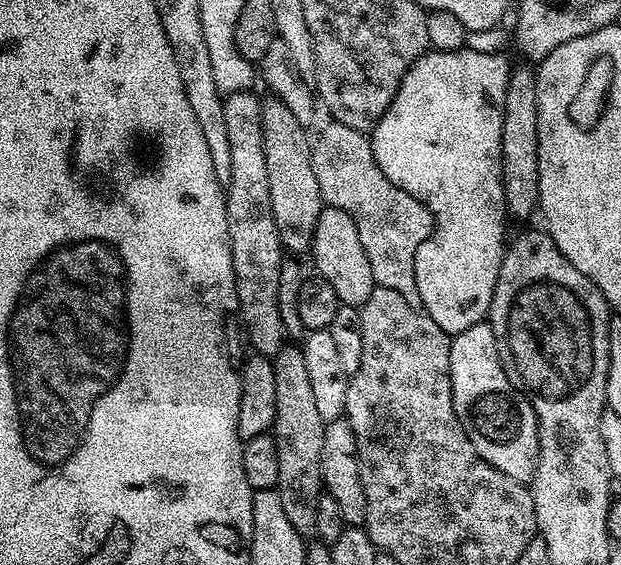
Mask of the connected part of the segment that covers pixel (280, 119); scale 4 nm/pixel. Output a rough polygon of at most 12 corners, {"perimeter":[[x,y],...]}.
{"perimeter":[[262,100],[269,201],[284,252],[310,252],[321,185],[308,128]]}

